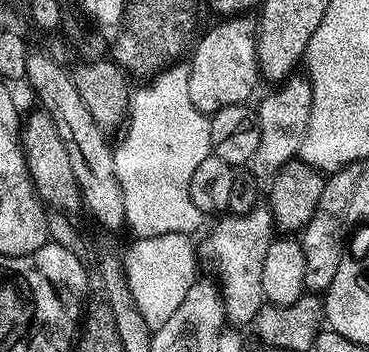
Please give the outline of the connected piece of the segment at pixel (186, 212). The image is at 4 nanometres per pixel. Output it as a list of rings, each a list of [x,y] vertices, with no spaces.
[[[179,60],[164,70],[159,70],[139,90],[130,95],[128,117],[124,122],[126,135],[122,143],[114,146],[114,163],[120,188],[124,192],[126,226],[134,229],[137,237],[150,238],[162,233],[184,233],[193,235],[204,222],[204,215],[196,204],[192,204],[190,185],[196,168],[211,154],[210,118],[202,114],[188,96],[189,61]]]

